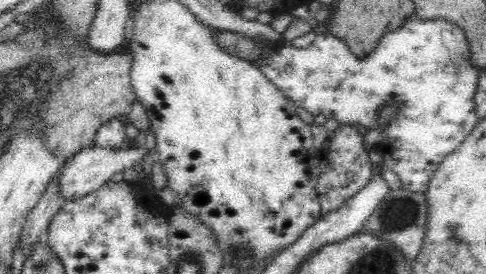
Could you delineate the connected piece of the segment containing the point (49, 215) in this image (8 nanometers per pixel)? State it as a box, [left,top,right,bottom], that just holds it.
[19,162,64,254]

